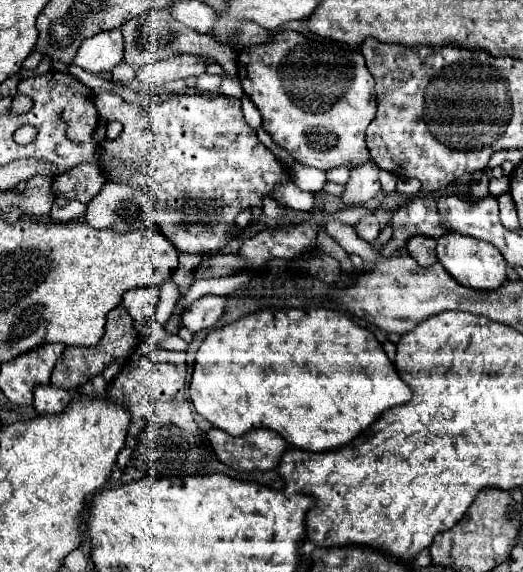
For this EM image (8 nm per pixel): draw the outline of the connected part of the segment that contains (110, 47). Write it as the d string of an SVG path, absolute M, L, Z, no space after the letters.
M109 30L109 32L99 32L93 38L87 38L79 46L73 64L93 74L107 74L117 64L123 62L123 54L125 46L121 30Z

